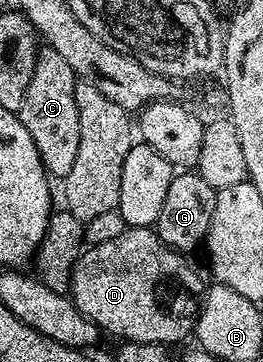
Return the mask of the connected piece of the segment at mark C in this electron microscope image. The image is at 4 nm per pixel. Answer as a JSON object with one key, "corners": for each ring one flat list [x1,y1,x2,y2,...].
{"corners":[[39,49,32,80,28,80,28,92,24,92,24,104,20,104,16,112,24,128,28,128,28,136,36,142,36,152,40,152,47,174,54,180,65,180,68,172,72,172,76,151,80,149,80,112,76,112,75,81,71,66,60,52]]}

